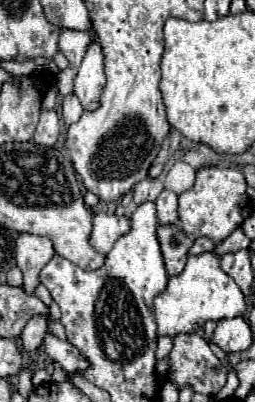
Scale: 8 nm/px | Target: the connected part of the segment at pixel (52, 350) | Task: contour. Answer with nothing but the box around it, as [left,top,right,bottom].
[44,333,88,373]

